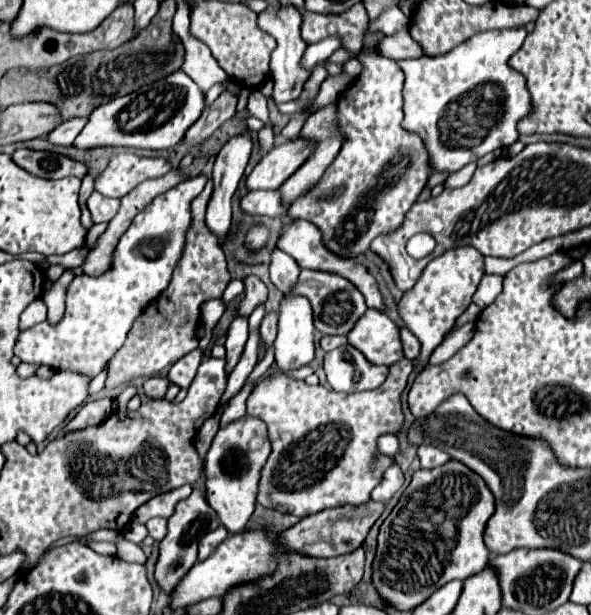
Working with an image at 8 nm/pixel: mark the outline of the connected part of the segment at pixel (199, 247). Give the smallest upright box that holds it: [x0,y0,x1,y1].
[105,179,231,389]

